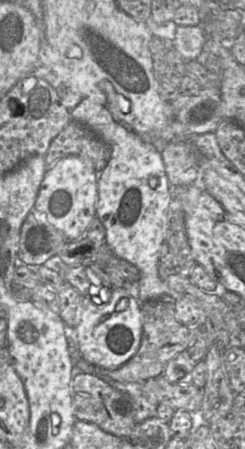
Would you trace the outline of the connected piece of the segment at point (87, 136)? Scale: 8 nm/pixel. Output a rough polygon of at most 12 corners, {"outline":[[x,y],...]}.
{"outline":[[70,121],[44,155],[49,168],[70,155],[88,160],[99,175],[107,144],[87,126]]}

